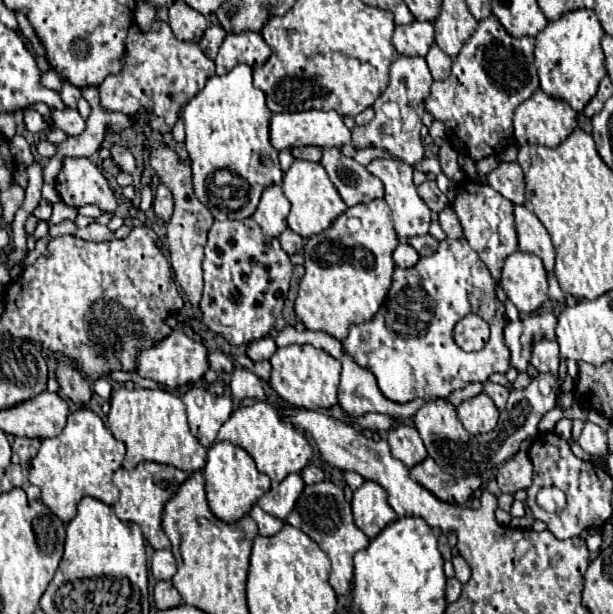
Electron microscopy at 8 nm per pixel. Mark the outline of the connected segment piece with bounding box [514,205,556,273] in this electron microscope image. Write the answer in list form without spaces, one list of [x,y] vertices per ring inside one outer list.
[[[516,205],[514,217],[516,217],[516,231],[518,231],[520,251],[538,255],[544,263],[546,273],[554,273],[556,253],[554,253],[554,245],[550,241],[548,231],[544,229],[544,225],[524,205]]]

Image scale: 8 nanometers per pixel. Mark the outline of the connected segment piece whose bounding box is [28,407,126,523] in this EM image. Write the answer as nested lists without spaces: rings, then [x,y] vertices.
[[[82,407],[70,413],[64,431],[58,437],[42,439],[42,447],[30,463],[30,483],[38,485],[42,491],[42,503],[62,521],[70,523],[76,515],[76,505],[82,497],[90,495],[106,505],[116,503],[116,489],[112,483],[114,471],[122,465],[124,443],[116,441],[112,433],[104,427],[102,419]]]

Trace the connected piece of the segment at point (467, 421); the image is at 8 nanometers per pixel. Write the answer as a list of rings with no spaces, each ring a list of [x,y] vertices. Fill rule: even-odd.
[[[480,393],[468,401],[462,401],[456,407],[456,415],[470,435],[480,435],[480,433],[488,433],[496,427],[500,413],[496,411],[496,405],[492,403],[492,399],[488,399],[488,395],[484,395],[484,393]]]

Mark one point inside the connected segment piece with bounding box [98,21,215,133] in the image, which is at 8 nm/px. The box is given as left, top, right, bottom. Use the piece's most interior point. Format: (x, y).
(161, 72)

